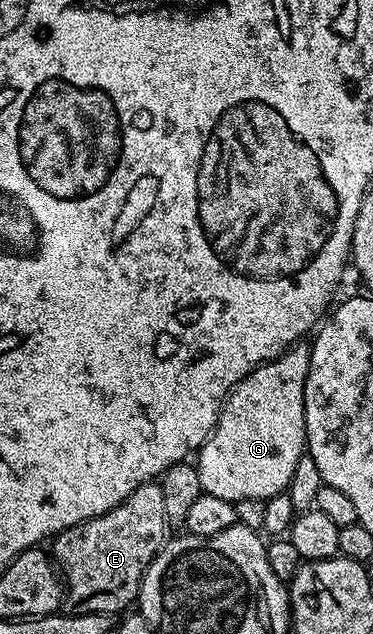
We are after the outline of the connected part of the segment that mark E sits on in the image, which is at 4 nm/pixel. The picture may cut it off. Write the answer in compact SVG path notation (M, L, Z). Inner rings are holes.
M160 481L145 482L113 510L80 522L52 539L51 557L63 579L63 606L71 614L120 615L138 601L145 569L167 541Z

